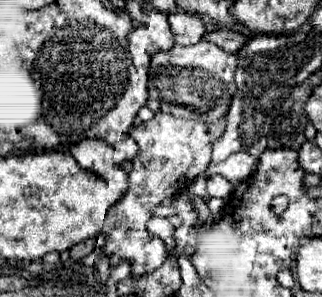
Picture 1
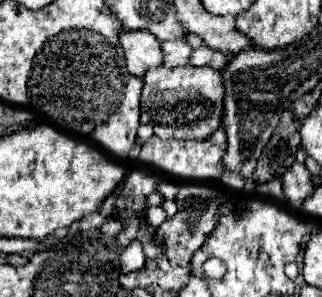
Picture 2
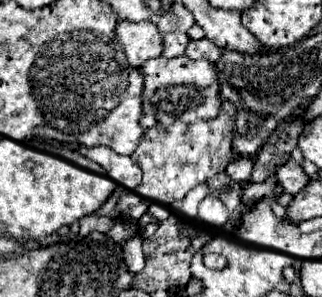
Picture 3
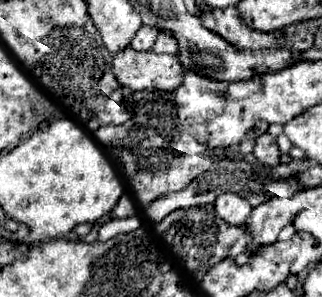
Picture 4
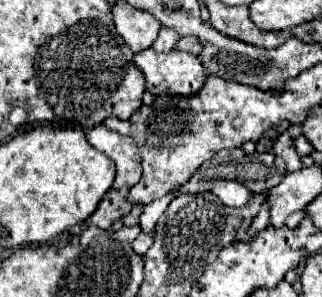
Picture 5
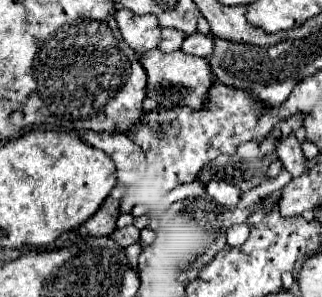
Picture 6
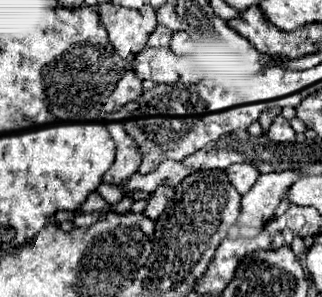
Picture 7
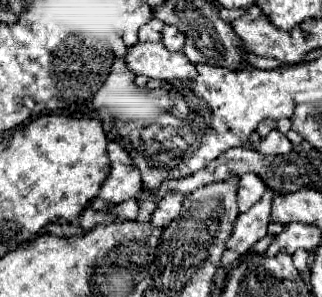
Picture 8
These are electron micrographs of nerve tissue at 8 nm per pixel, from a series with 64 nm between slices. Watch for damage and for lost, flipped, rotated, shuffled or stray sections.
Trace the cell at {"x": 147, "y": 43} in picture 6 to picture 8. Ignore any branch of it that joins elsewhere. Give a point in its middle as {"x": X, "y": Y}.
{"x": 128, "y": 13}

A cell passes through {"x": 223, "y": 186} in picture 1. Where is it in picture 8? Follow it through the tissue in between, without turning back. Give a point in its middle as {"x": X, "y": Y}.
{"x": 251, "y": 186}

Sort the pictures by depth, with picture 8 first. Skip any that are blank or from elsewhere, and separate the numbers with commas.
8, 7, 4, 5, 6, 3, 2, 1

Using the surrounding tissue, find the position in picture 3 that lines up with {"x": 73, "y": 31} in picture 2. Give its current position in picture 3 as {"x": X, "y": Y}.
{"x": 74, "y": 30}

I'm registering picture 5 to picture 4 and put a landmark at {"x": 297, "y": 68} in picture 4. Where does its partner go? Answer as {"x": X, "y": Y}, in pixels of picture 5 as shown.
{"x": 313, "y": 68}

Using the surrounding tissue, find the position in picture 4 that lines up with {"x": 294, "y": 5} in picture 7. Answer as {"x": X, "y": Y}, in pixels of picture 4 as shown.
{"x": 273, "y": 6}

